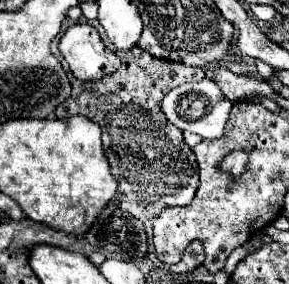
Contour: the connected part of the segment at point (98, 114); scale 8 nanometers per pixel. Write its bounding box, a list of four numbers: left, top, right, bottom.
[56,47,204,267]

